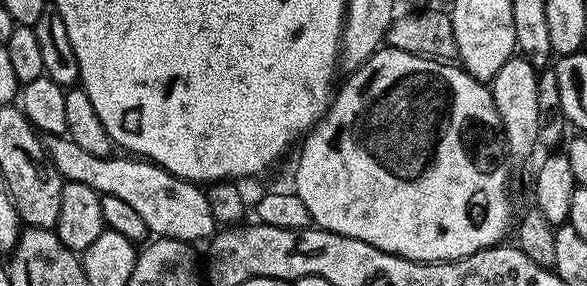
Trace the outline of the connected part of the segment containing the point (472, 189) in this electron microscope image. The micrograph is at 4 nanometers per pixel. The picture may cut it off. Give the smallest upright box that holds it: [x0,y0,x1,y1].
[292,46,512,262]

